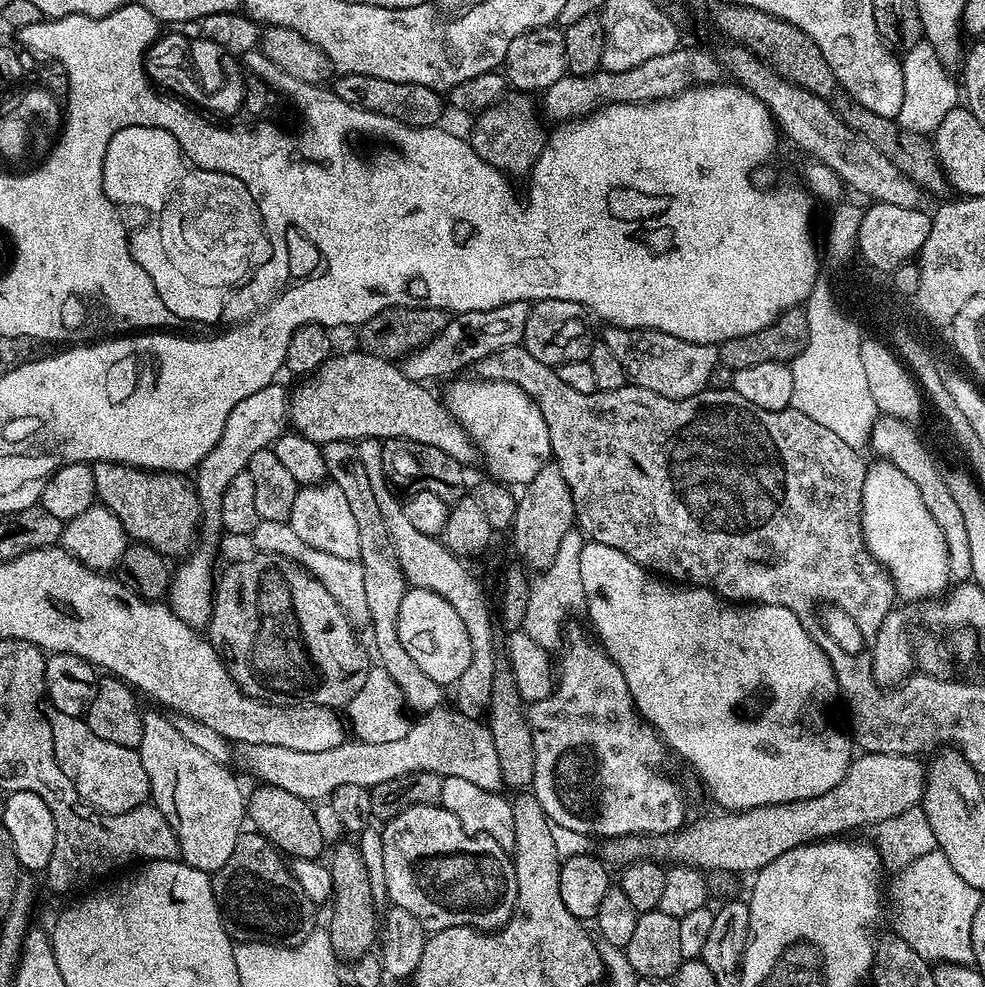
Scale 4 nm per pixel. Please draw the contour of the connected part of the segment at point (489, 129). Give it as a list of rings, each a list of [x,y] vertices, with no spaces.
[[[513,91],[473,119],[476,121],[472,124],[472,136],[470,135],[472,148],[487,164],[509,177],[527,177],[544,149],[546,128],[544,132],[540,125],[537,101],[535,104],[532,100],[535,99],[531,95]]]

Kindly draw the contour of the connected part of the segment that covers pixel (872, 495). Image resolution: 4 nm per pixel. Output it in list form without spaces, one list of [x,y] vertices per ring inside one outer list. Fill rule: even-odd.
[[[887,459],[875,462],[877,464],[867,465],[862,486],[860,525],[864,531],[864,545],[873,558],[887,568],[901,601],[939,597],[952,580],[946,538],[938,522],[934,522],[934,514],[926,510],[918,486]]]

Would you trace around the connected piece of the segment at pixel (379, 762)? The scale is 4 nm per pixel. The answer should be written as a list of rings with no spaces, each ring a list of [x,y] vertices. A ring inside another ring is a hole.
[[[448,707],[423,713],[417,719],[420,721],[409,723],[406,735],[395,742],[365,744],[363,740],[353,739],[330,750],[290,750],[290,746],[249,744],[243,749],[244,760],[259,781],[298,794],[298,798],[309,802],[331,797],[338,786],[353,784],[371,790],[382,782],[390,782],[390,778],[411,772],[466,778],[487,792],[500,792],[504,784],[502,766],[498,766],[498,753],[487,723]]]

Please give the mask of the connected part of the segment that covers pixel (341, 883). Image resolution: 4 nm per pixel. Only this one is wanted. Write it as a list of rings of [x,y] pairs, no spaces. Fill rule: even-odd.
[[[340,844],[332,852],[332,861],[327,861],[327,868],[333,878],[333,890],[330,899],[332,921],[326,924],[330,946],[337,961],[355,962],[363,955],[373,951],[372,943],[378,940],[378,906],[370,890],[370,878],[362,862],[362,854],[357,845]]]

